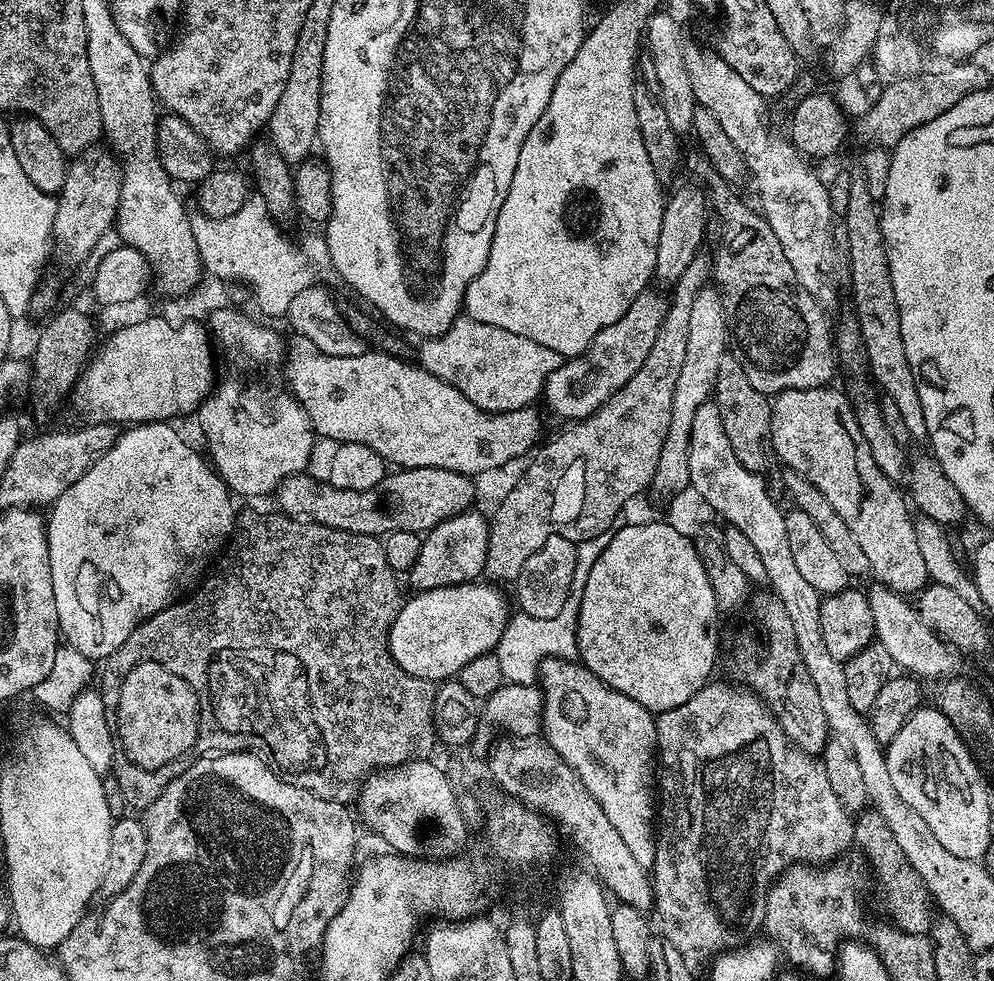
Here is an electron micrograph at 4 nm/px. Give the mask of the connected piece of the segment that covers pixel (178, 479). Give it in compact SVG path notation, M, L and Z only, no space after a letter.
M153 422L128 426L117 435L114 446L106 450L93 464L59 496L51 505L46 516L48 530L48 549L50 550L50 570L54 582L54 606L58 606L58 622L63 639L71 647L76 648L82 655L93 662L103 661L105 657L114 654L126 638L136 631L137 626L144 620L158 614L163 608L170 607L185 595L205 575L210 561L225 547L226 541L234 531L238 519L237 509L232 509L233 493L228 491L227 484L221 480L216 469L203 455L199 456L168 422Z

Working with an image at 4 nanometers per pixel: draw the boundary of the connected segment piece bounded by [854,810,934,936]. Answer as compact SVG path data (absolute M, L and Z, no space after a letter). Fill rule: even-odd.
M865 810L855 817L854 823L856 825L854 844L857 849L860 847L864 851L865 858L872 863L876 884L884 895L884 912L888 915L885 917L906 934L928 936L934 919L928 891L918 870L914 870L906 854L902 854L902 849L898 847L890 826L886 826L886 818L882 818L882 814L878 811Z

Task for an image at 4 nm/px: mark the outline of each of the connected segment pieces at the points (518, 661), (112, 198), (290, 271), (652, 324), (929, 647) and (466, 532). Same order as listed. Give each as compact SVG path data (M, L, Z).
M607 528L596 537L577 543L574 579L571 594L567 596L562 610L552 618L533 618L525 612L513 613L509 619L498 646L494 649L504 680L511 684L533 684L539 675L540 665L549 658L575 659L577 650L577 616L581 609L582 590L594 562L598 560L605 547L609 544L615 529Z
M93 146L80 153L68 165L68 176L65 184L55 197L56 213L52 227L52 239L55 251L60 251L60 256L70 266L82 263L91 250L98 243L98 238L113 227L116 223L116 210L120 201L122 182L120 181L120 161L107 147Z
M259 194L249 195L242 210L230 218L212 219L201 212L191 215L191 232L198 243L200 261L203 269L211 276L220 280L242 280L249 284L254 292L257 306L270 316L287 315L290 302L302 290L315 283L316 270L311 256L282 232L279 221L275 220L266 208Z
M652 291L638 294L638 298L630 302L630 310L626 310L618 322L602 329L581 356L565 359L558 370L546 378L542 400L558 419L566 420L564 422L584 420L638 374L642 362L646 362L646 354L650 354L654 346L654 334L658 334L664 317L662 300L660 304L659 294Z
M873 583L872 589L867 589L866 595L870 602L870 614L874 614L875 639L890 653L893 665L897 669L917 677L940 676L939 678L952 678L957 675L960 668L961 653L949 646L945 640L940 640L922 622L920 613L911 603L908 604L901 593L887 588L885 584Z
M477 510L459 512L449 520L438 522L420 541L420 553L418 562L408 569L406 579L413 584L416 592L432 591L435 588L450 587L452 584L466 584L475 581L485 571L487 558L487 542L489 530L489 517L483 516Z

